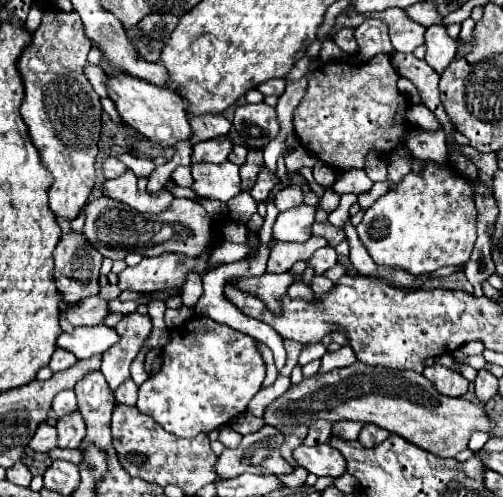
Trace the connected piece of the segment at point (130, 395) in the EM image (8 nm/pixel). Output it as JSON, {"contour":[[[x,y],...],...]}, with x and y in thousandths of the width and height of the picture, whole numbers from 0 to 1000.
{"contour":[[[262,761],[247,765],[247,769],[231,781],[231,789],[227,789],[231,809],[235,809],[235,813],[254,813],[254,817],[266,817],[266,813],[270,813],[270,793],[274,793],[274,777],[266,773]]]}

